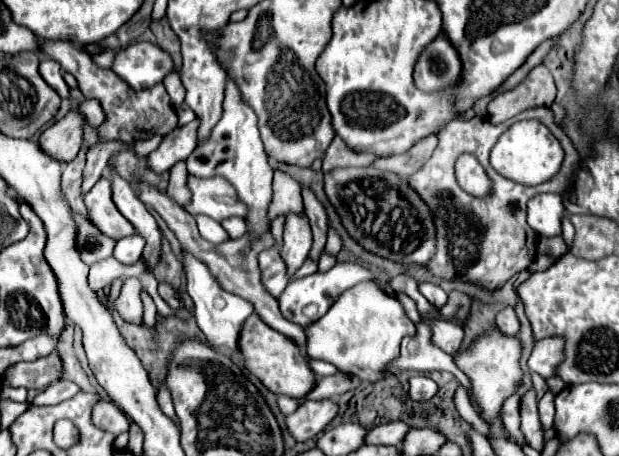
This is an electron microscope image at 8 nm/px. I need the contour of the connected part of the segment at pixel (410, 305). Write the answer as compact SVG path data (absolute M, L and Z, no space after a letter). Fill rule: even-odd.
M399 295L399 301L403 303L403 307L405 307L405 311L407 311L407 316L410 319L413 319L414 323L419 323L419 321L421 321L421 316L417 310L415 302L411 301L409 297L405 297L405 295L403 295L403 297Z

